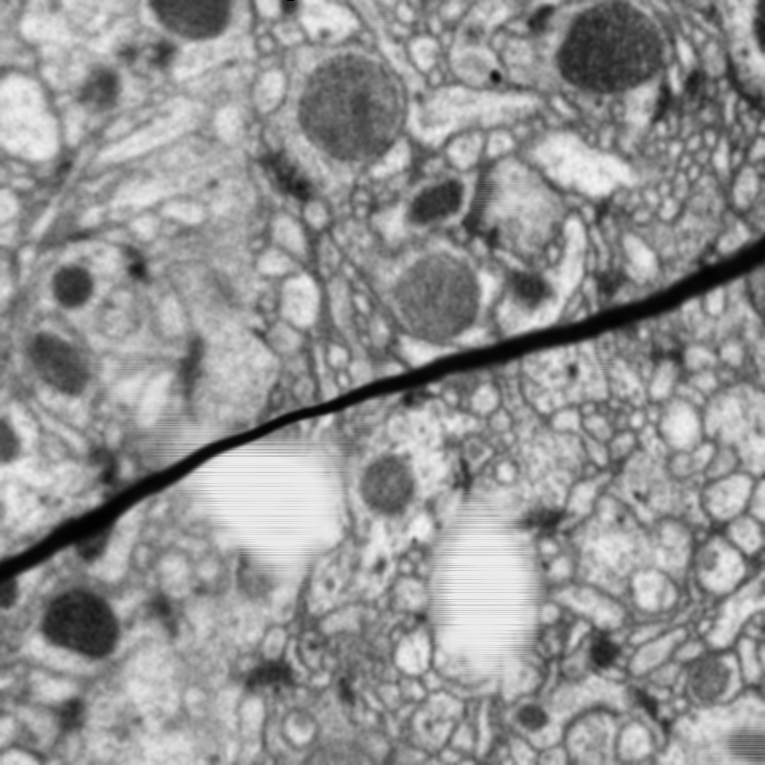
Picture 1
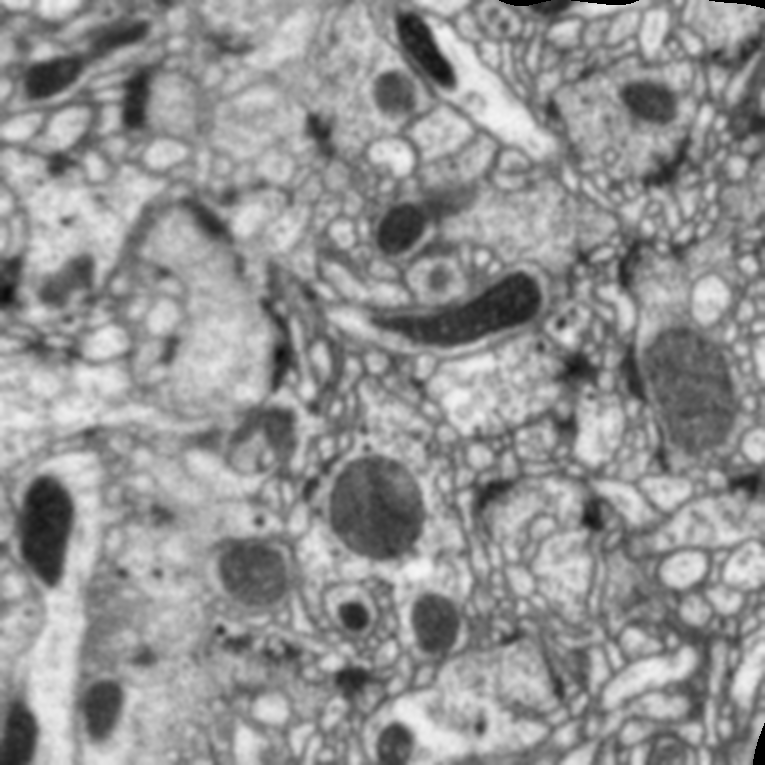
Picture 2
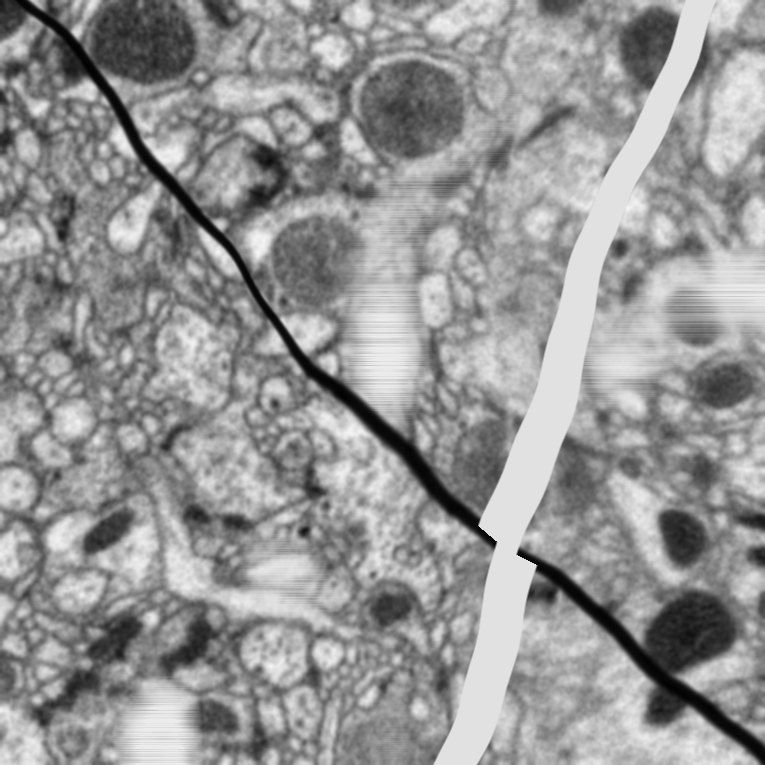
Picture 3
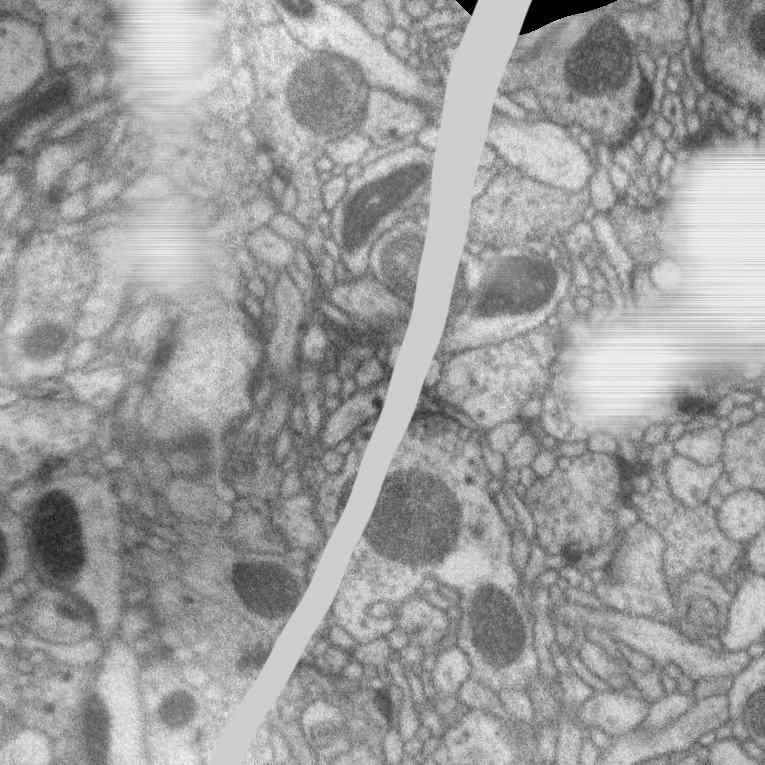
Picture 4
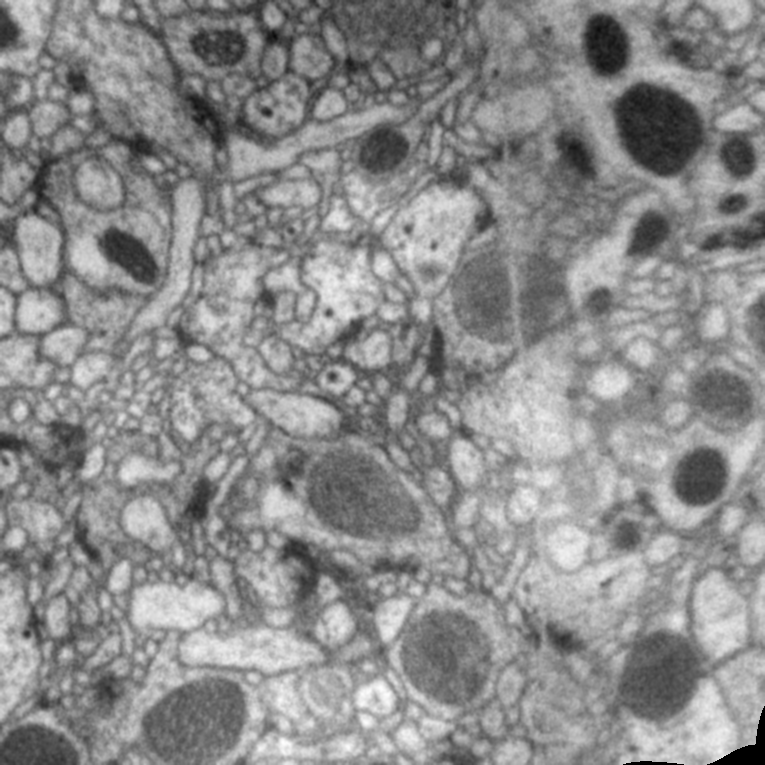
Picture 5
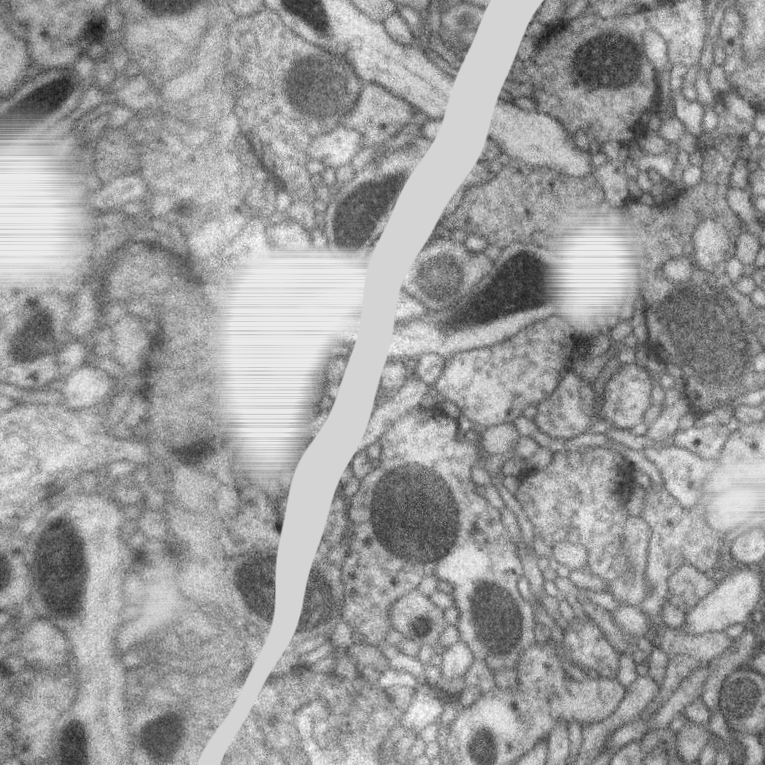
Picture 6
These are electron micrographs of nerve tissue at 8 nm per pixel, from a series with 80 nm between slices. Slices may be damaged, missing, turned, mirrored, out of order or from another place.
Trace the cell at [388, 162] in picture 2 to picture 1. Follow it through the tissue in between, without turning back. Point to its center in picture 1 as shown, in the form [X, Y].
[402, 155]

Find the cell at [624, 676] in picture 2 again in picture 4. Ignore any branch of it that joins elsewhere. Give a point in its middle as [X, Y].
[760, 604]

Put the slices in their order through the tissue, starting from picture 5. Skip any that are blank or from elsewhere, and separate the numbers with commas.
5, 3, 1, 4, 6, 2

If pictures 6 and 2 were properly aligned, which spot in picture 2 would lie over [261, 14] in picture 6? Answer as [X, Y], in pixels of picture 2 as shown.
[356, 10]

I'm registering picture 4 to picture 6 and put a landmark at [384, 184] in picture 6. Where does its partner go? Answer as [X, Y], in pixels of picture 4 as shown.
[386, 188]

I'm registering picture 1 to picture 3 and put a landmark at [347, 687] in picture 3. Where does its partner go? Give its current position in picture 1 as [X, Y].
[386, 697]

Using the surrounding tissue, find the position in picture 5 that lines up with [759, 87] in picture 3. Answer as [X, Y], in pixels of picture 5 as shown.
[742, 640]

